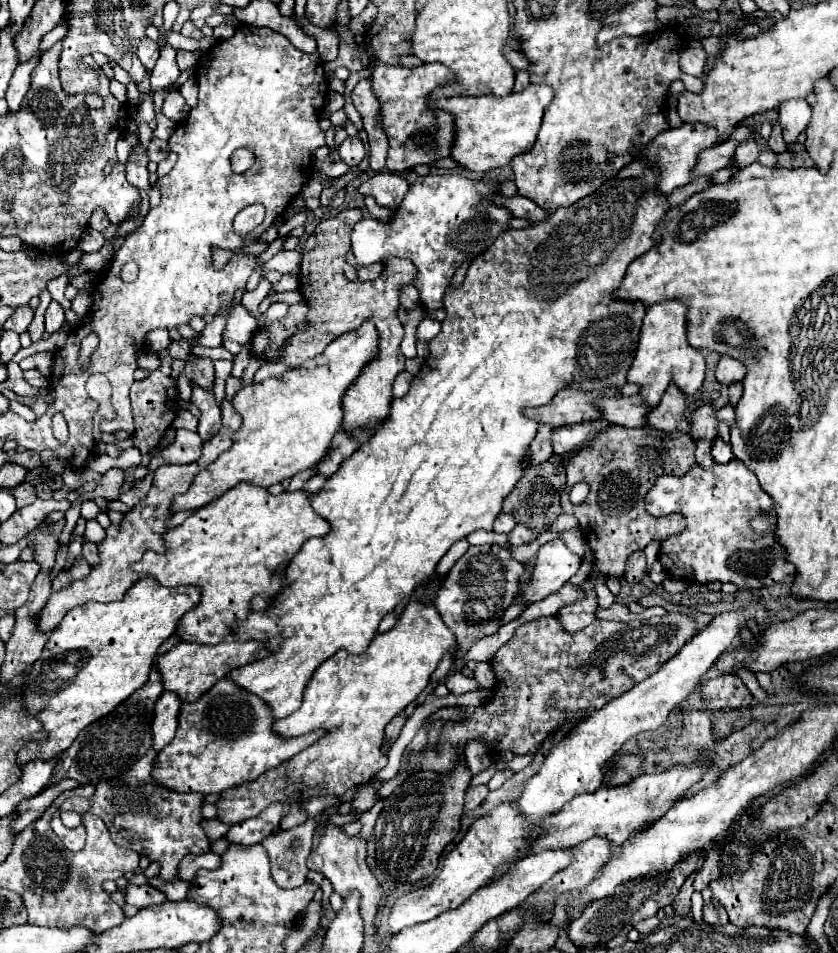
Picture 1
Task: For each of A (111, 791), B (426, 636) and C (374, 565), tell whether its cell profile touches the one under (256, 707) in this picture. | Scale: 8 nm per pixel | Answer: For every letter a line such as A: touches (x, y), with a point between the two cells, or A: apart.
A: touches (167, 788)
B: touches (286, 760)
C: touches (254, 694)

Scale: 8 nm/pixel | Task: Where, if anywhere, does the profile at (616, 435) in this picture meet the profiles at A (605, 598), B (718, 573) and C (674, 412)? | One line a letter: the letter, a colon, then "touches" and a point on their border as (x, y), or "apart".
A: touches (600, 577)
B: touches (672, 513)
C: touches (666, 432)

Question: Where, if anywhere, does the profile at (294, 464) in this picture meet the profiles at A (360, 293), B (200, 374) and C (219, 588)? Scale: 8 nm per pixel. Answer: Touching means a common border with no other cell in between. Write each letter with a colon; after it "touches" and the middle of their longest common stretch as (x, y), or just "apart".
A: touches (363, 366)
B: apart
C: touches (230, 489)

